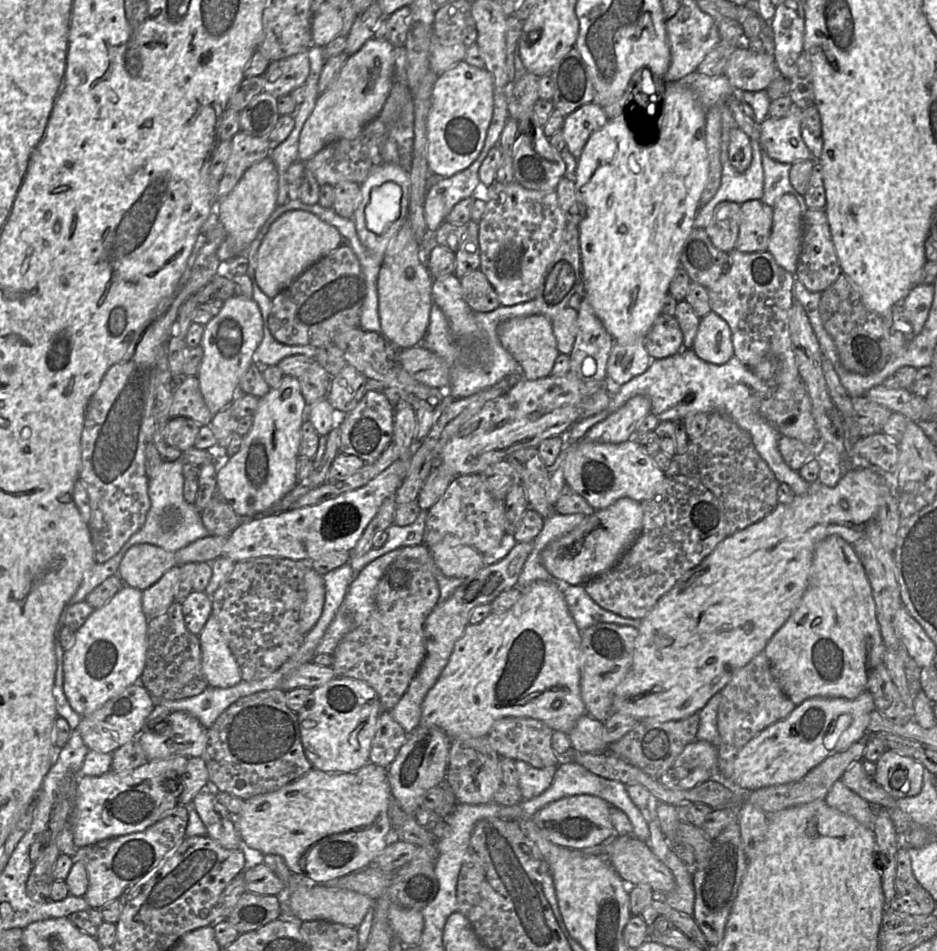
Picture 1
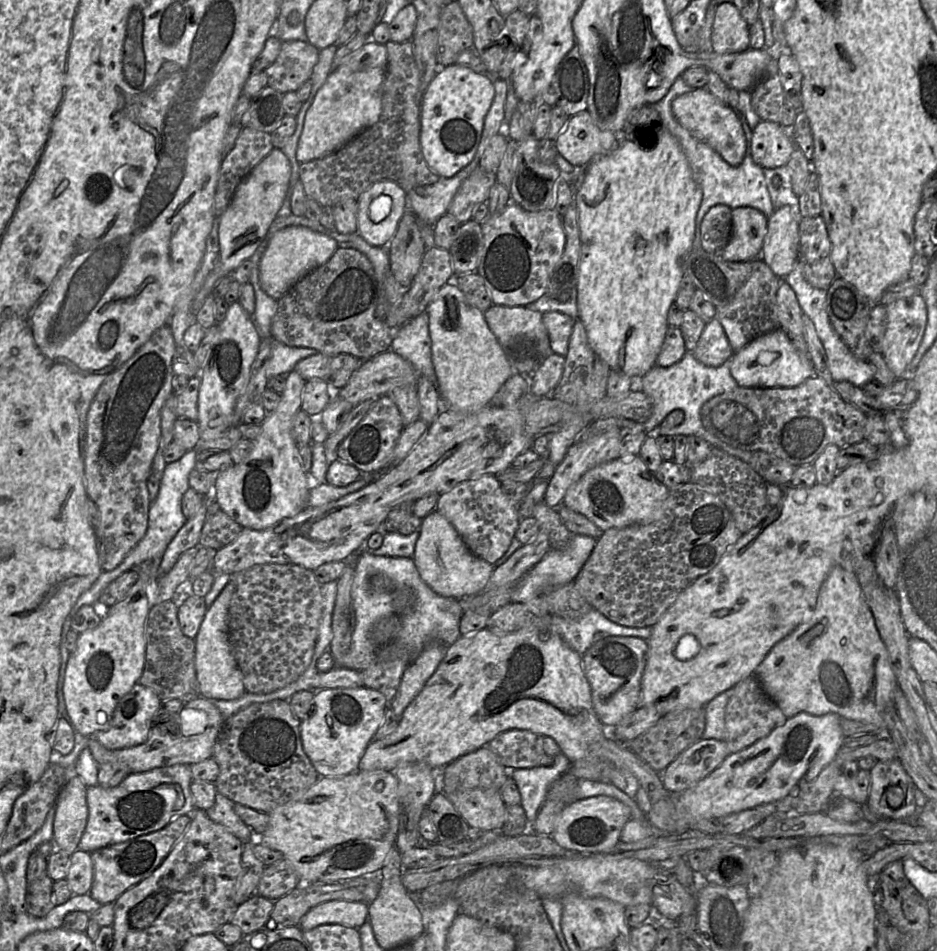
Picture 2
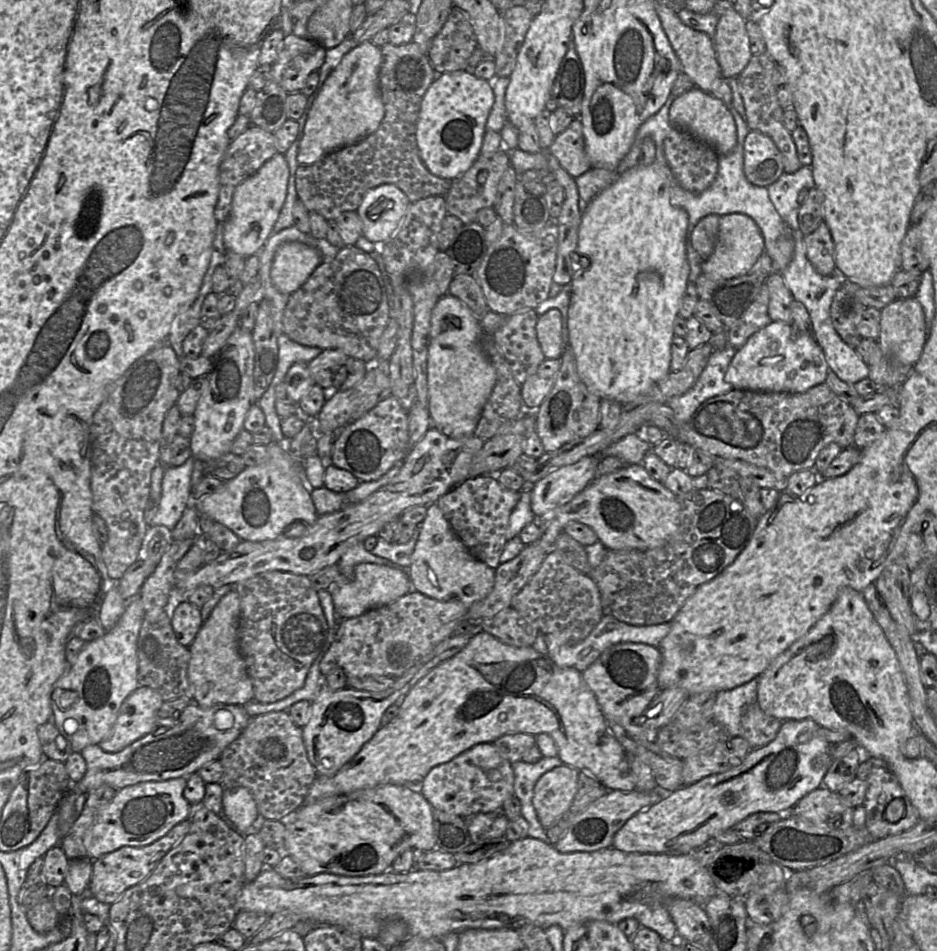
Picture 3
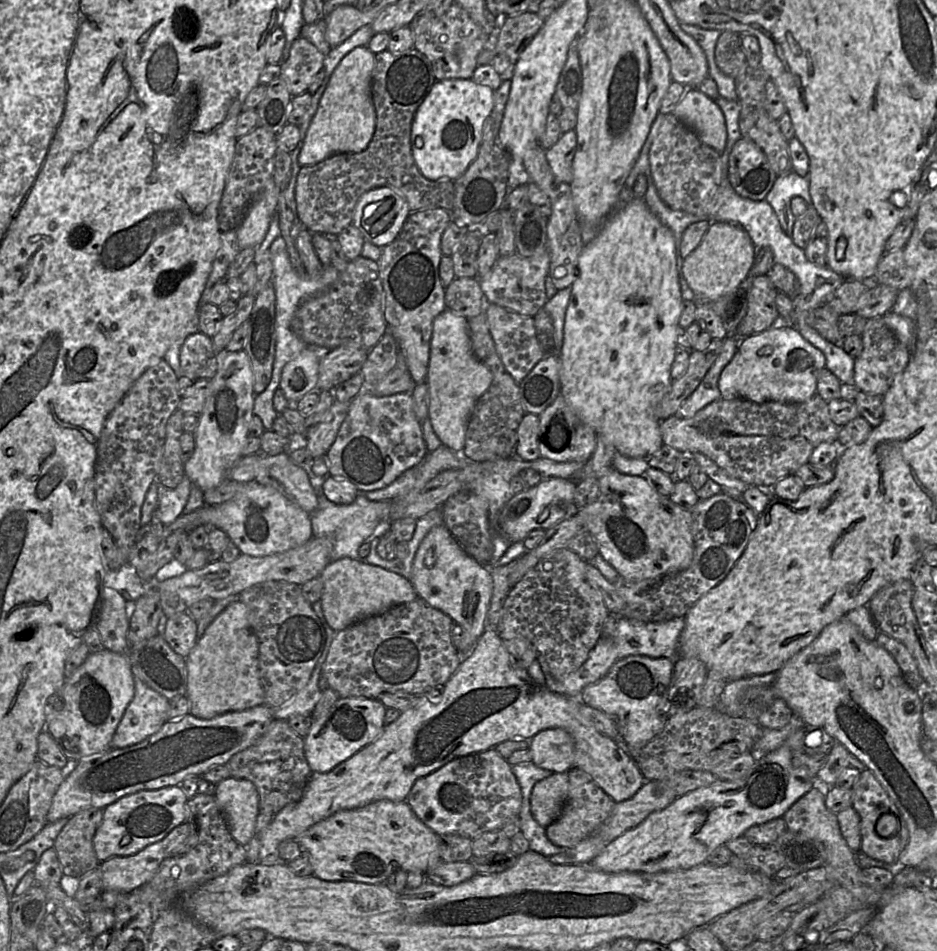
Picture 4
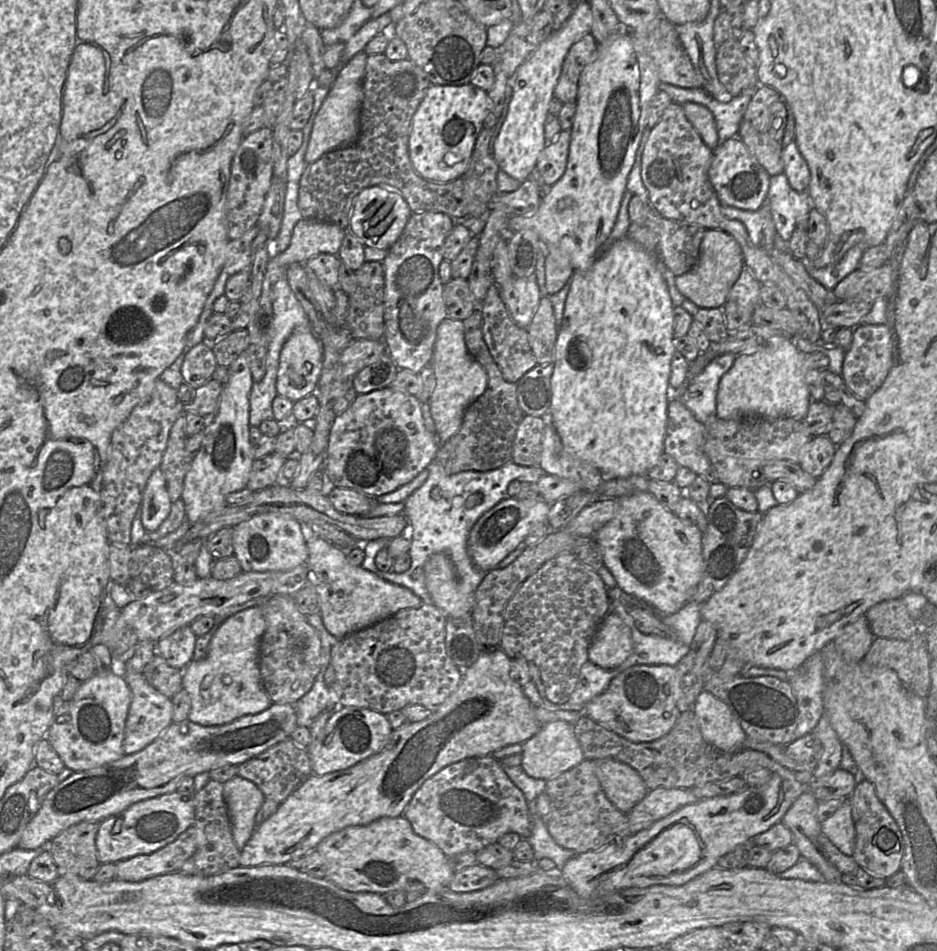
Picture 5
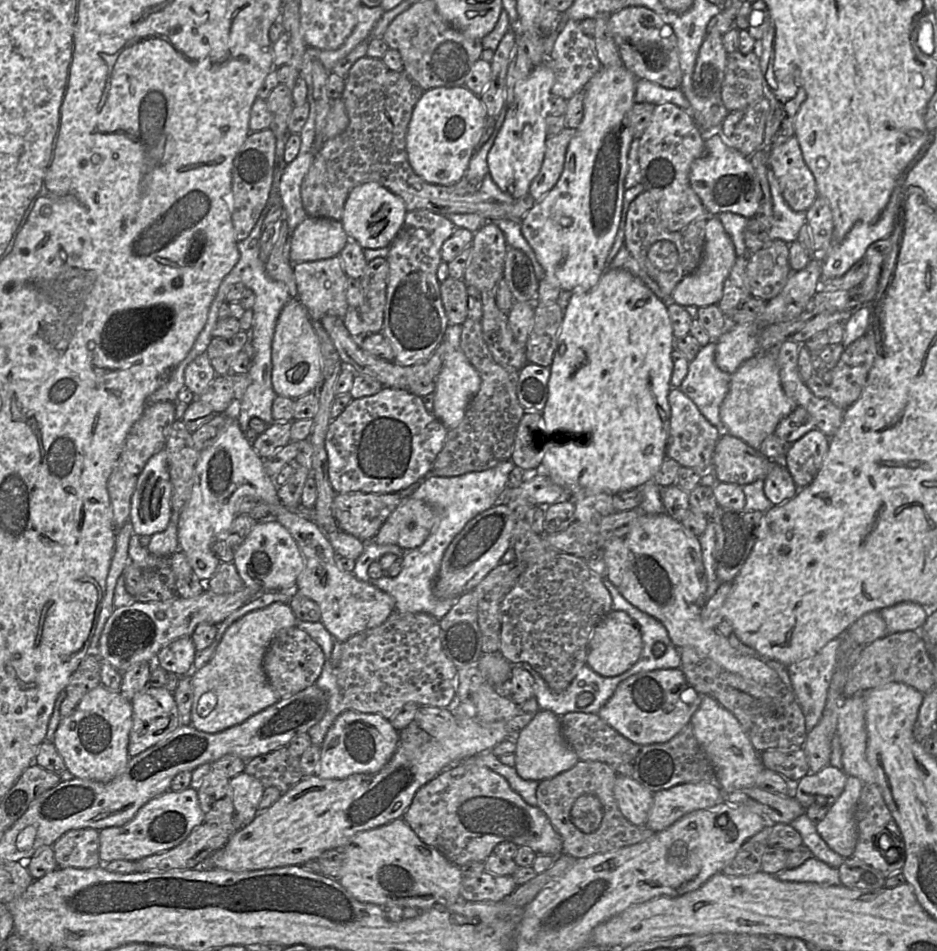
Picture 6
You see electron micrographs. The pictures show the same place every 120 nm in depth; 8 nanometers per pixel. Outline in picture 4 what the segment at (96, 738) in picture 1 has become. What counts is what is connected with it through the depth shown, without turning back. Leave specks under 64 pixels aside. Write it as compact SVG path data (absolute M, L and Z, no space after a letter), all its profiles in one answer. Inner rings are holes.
M134 678L134 697L128 704L111 740L111 748L142 742L168 721L169 700Z

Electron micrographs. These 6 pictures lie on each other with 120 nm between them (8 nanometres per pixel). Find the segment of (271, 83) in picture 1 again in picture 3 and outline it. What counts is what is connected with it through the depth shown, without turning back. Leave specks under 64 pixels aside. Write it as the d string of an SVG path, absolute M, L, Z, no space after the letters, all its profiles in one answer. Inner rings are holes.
M287 35L272 65L272 79L287 93L300 92L309 75L325 62L327 49L310 38Z

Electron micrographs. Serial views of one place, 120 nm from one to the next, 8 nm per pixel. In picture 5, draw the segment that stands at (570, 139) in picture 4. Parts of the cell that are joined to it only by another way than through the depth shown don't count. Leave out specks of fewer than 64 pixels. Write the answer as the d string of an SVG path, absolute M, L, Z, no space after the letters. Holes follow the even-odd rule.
M562 130L557 137L546 144L538 157L537 164L529 174L529 180L540 186L554 185L564 174L571 139L570 130Z

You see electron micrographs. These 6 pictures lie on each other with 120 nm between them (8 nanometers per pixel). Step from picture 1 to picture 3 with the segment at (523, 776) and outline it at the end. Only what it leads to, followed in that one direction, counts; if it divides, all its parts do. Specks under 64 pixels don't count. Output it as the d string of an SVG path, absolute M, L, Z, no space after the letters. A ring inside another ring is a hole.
M543 757L535 763L512 763L514 772L514 794L521 805L521 815L528 822L528 836L549 843L546 830L540 824L534 806L533 792L538 779L546 772L563 765L557 757Z

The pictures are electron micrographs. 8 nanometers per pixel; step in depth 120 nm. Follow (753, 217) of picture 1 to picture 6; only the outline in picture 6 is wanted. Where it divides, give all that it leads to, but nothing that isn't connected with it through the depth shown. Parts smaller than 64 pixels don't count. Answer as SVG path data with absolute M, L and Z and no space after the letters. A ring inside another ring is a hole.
M716 216L711 217L706 224L705 244L702 259L697 269L685 277L674 289L672 300L674 303L696 308L717 305L723 295L724 283L737 259L732 240L725 232Z

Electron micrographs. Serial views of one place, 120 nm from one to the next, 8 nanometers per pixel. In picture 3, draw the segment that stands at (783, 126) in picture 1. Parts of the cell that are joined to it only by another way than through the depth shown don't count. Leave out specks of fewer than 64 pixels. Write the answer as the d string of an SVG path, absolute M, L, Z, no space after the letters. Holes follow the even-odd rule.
M750 130L743 148L743 171L751 184L767 188L784 173L781 153L767 135Z

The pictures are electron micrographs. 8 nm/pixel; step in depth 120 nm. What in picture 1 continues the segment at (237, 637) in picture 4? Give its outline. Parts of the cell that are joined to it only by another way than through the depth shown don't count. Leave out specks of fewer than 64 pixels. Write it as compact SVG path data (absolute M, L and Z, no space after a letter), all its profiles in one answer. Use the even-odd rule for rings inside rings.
M214 614L209 616L198 637L202 671L208 686L229 688L238 684L242 680L239 665Z

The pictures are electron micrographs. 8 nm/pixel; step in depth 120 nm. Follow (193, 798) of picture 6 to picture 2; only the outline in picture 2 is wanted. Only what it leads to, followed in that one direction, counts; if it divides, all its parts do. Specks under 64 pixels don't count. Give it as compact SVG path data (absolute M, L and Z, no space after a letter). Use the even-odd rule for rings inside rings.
M175 764L141 773L129 773L116 787L103 788L98 784L87 787L88 819L78 849L91 853L158 831L175 817L189 815L198 809L194 807L191 783L190 765Z

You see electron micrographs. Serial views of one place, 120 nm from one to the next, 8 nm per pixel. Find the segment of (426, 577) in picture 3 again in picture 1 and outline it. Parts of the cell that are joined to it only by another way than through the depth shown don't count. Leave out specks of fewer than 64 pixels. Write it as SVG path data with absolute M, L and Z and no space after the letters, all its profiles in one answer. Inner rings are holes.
M447 535L428 548L446 577L465 579L477 574L485 565L483 554L454 536Z

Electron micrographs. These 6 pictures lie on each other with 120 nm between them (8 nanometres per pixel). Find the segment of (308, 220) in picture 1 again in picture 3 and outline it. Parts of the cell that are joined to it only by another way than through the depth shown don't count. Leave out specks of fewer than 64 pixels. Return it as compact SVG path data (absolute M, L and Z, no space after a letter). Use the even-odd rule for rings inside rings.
M298 241L282 243L274 255L271 280L278 291L291 295L321 263L322 256L315 248Z

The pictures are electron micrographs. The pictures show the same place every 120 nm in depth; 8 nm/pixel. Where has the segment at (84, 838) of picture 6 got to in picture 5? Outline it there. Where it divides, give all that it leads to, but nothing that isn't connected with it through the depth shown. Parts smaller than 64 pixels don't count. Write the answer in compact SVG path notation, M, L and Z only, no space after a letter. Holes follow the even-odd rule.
M79 822L63 830L49 843L59 876L72 874L91 880L100 865L96 848L98 822Z

